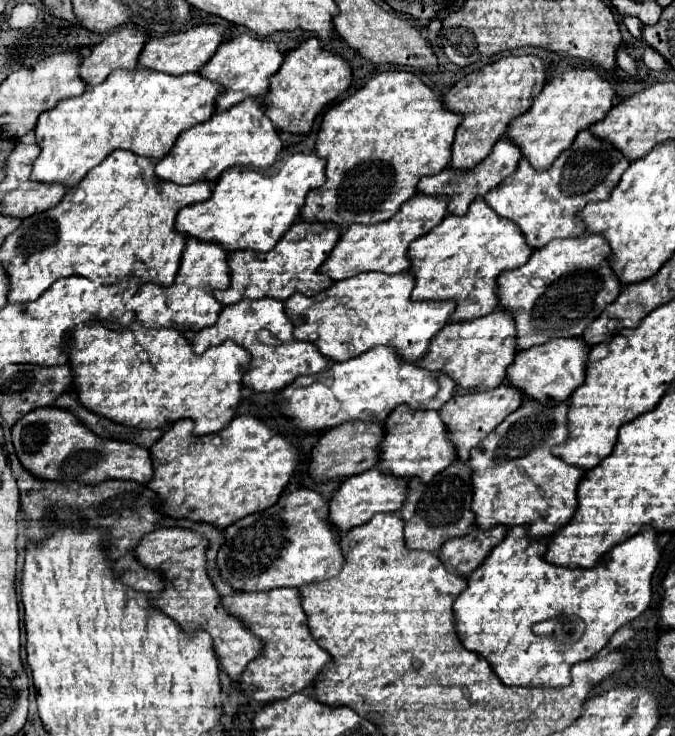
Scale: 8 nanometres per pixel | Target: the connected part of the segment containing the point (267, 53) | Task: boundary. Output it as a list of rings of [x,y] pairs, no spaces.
[[[239,35],[231,41],[223,41],[215,51],[213,59],[199,69],[201,75],[213,79],[213,83],[223,87],[223,95],[217,97],[217,113],[241,103],[247,97],[263,97],[269,91],[269,79],[279,71],[283,63],[283,53],[273,41],[255,39],[251,35]]]

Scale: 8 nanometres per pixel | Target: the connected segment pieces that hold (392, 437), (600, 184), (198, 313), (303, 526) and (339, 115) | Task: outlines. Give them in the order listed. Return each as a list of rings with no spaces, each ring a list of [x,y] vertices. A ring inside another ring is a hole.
[[[407,405],[395,407],[395,411],[385,421],[385,439],[381,441],[381,471],[393,471],[401,479],[419,477],[429,483],[433,475],[441,473],[457,459],[453,443],[447,439],[447,427],[437,411],[413,411]]]
[[[585,129],[547,171],[537,171],[529,167],[525,159],[521,159],[517,171],[509,175],[509,179],[505,179],[499,189],[495,187],[483,199],[497,215],[519,225],[531,249],[541,249],[551,239],[583,235],[585,223],[581,221],[579,213],[589,201],[607,199],[627,167],[629,161],[611,143],[595,139]]]
[[[187,237],[185,251],[181,255],[181,265],[173,285],[161,287],[155,283],[145,283],[125,309],[131,311],[137,321],[151,327],[175,327],[179,331],[185,331],[189,327],[205,329],[217,321],[217,315],[223,307],[213,297],[213,291],[225,287],[229,287],[229,267],[227,253],[223,251],[223,247],[217,243],[203,243],[193,237]]]
[[[311,489],[283,493],[273,507],[229,525],[217,553],[217,569],[223,581],[231,589],[245,593],[311,585],[337,575],[341,565],[339,533],[329,523],[329,503]]]
[[[387,71],[375,75],[365,87],[325,111],[315,151],[317,155],[325,155],[327,181],[323,187],[309,191],[305,207],[301,209],[301,219],[305,219],[305,223],[311,223],[311,219],[313,223],[337,223],[341,229],[353,223],[375,225],[391,219],[391,215],[417,193],[421,177],[437,175],[449,165],[451,143],[459,123],[461,115],[447,111],[439,95],[415,73]]]

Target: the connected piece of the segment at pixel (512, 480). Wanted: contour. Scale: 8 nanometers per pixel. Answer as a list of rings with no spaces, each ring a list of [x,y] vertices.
[[[523,401],[479,447],[471,449],[467,463],[469,469],[473,469],[475,527],[525,525],[531,537],[550,537],[557,529],[565,527],[577,509],[577,485],[583,475],[579,467],[569,467],[551,453],[551,447],[561,445],[565,439],[567,401],[555,407]]]

